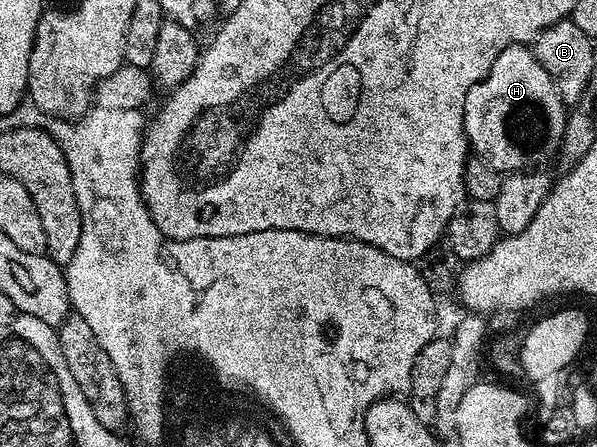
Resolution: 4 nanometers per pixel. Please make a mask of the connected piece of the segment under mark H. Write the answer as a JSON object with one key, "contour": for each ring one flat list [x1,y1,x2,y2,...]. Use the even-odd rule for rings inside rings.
{"contour":[[513,43,491,65,487,77,471,85,463,111,465,137,472,154,491,169,520,173,537,169,562,150,567,126,567,104,561,99,555,81,539,65,528,46]]}

